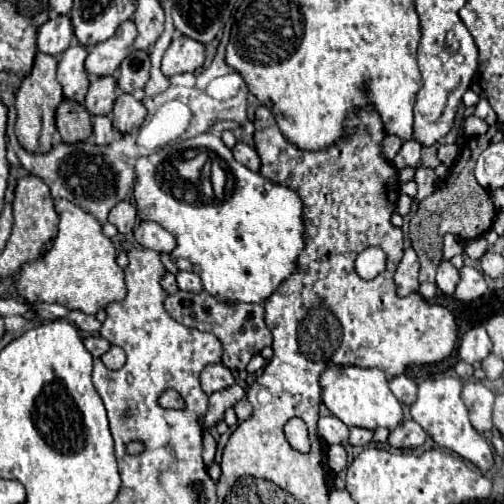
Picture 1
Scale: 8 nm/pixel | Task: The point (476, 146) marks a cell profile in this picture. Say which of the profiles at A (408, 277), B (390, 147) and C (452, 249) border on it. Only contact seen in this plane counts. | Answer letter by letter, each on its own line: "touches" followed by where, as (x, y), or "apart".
A: touches (419, 264)
B: apart
C: touches (443, 240)

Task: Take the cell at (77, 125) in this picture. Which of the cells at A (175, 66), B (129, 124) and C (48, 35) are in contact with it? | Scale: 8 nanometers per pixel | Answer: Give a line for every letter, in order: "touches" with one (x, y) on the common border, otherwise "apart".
A: apart
B: apart
C: apart

